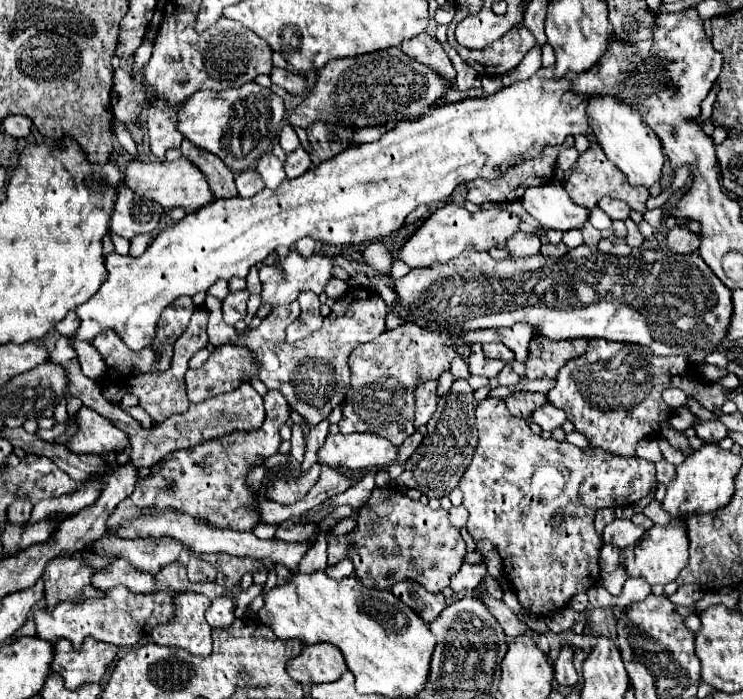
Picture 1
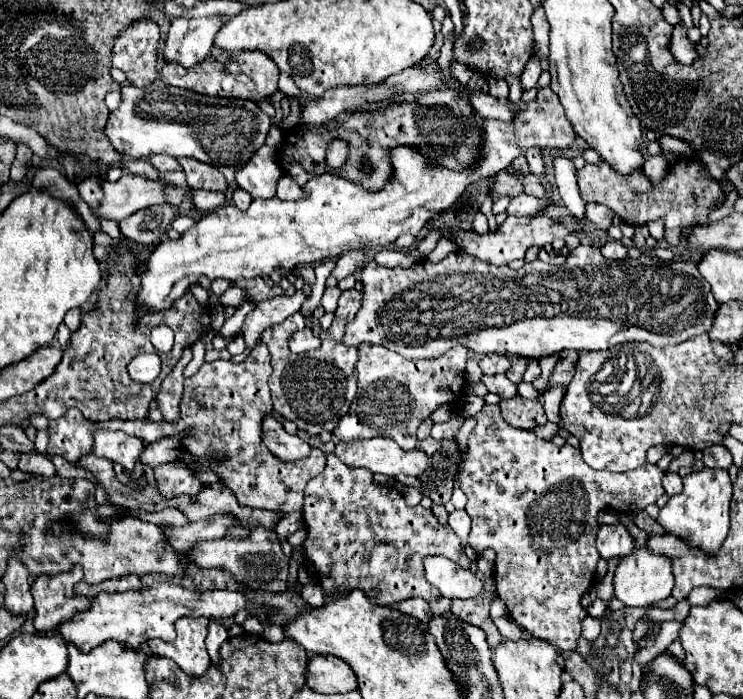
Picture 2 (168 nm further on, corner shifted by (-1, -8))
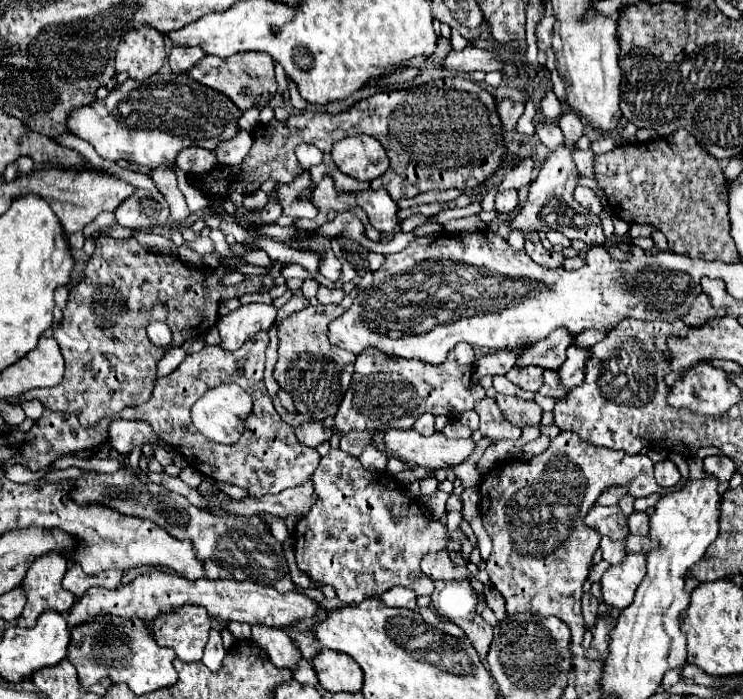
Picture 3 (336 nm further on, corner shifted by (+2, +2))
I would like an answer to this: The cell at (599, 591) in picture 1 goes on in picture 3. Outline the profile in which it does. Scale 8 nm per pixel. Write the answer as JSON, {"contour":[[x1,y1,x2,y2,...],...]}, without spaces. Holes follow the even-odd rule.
{"contour":[[585,593,585,595,583,595,583,617,585,617,585,627,593,627,593,625,595,625,597,605,599,605,599,601,597,601,591,593]]}

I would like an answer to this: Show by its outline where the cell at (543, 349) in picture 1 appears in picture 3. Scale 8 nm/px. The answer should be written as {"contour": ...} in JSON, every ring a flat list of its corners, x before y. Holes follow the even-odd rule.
{"contour":[[545,369,545,373,543,373,543,385,541,385,539,393,541,393,541,395,551,395,551,397,555,397,555,399,565,397,565,395,561,393,561,387,557,385,557,371,555,371,555,369]]}

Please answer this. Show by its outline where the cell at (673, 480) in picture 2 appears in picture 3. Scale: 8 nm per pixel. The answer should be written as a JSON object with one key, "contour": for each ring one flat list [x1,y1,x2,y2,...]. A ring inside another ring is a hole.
{"contour":[[667,459,667,461,661,461,655,465,655,479,663,489,669,489,681,481,681,475,679,475,679,469,675,467,675,463,671,463]]}

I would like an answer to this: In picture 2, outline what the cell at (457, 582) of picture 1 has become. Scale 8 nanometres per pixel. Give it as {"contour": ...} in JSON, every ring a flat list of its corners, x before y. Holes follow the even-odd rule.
{"contour":[[426,557,424,569,428,583,438,587,442,597,472,599,484,591,484,581,446,557]]}

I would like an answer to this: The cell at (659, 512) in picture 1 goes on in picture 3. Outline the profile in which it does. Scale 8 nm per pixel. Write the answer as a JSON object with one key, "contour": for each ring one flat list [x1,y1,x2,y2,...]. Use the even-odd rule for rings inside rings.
{"contour":[[633,511,629,515,629,529,631,533,649,535,649,515,645,511]]}

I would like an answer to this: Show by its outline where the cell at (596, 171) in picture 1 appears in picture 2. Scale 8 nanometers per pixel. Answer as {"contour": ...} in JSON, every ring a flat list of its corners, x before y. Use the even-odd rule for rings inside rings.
{"contour":[[678,157,668,163,666,175,660,179,660,183,652,183,644,169,636,171,636,175,628,175,628,179,620,179,608,163,590,165,586,163,584,169,576,173,580,195,586,203,602,203,610,207,624,223,628,225,646,225,648,221,662,219,665,227,665,239,670,246,676,246,682,239,682,233,692,225,704,225,708,223,708,215,712,209,720,207,726,199,726,193,722,191,720,183,706,173,702,173,702,167,696,157]]}

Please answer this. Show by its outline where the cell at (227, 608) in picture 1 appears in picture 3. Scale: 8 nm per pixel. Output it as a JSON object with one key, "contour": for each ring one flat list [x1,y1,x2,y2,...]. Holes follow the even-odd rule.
{"contour":[[217,629,209,631,209,641,205,645,205,653,203,653,203,663,211,669,217,671,221,667,221,661,225,657,225,649,223,649,223,641]]}

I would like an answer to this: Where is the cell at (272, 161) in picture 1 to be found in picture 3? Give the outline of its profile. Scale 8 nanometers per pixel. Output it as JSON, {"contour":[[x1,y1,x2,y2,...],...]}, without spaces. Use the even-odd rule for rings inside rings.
{"contour":[[241,131,241,133,237,133,237,137,233,141,219,145,219,149,215,151,215,157,221,165,239,165,251,151,251,145,253,145,251,133]]}

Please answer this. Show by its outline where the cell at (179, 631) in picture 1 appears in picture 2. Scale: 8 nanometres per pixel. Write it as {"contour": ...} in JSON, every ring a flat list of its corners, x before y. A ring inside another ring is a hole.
{"contour":[[178,619,176,621,176,639,174,641,162,641,162,639,150,639,148,647,154,655,172,659,182,671,188,675,204,675,204,671,210,667,210,657,206,653,206,633,208,633,208,619]]}

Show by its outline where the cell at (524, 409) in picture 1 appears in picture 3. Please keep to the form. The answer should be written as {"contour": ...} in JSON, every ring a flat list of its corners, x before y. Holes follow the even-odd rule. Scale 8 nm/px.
{"contour":[[497,393,495,401,497,401,499,409,505,413,505,417,517,427,539,425,541,423,541,413,543,411,535,401,525,401,521,397,503,395,503,393]]}

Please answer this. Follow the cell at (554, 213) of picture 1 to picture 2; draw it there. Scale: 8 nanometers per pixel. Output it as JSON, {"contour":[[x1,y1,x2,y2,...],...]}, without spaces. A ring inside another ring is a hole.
{"contour":[[518,195,510,201,508,209,506,209,506,215,514,215,514,217,526,217,526,215,532,215,540,209,544,209,546,205,550,203,550,199,536,199,536,197,530,197,530,195]]}

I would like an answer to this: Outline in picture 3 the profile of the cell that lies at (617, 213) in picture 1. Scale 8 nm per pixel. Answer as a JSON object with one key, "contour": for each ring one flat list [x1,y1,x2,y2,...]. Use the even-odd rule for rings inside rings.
{"contour":[[577,187,577,189,575,189,575,193,573,193,573,197,575,197,583,207,587,207,591,213,595,213,595,215,599,215,599,213,601,213,601,209,603,209,603,205,601,205,599,197,597,197,591,189]]}

